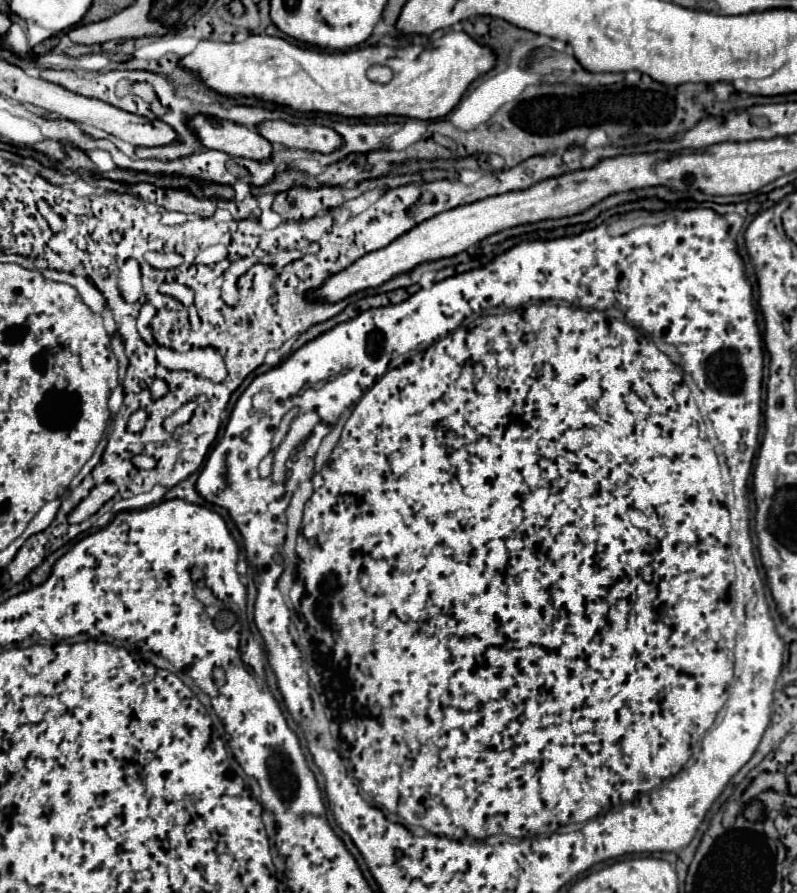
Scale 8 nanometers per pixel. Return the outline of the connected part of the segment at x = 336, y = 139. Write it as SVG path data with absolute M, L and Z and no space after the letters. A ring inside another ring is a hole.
M267 121L259 125L259 133L273 145L313 153L333 153L343 145L341 135L323 125L289 125L285 121Z

